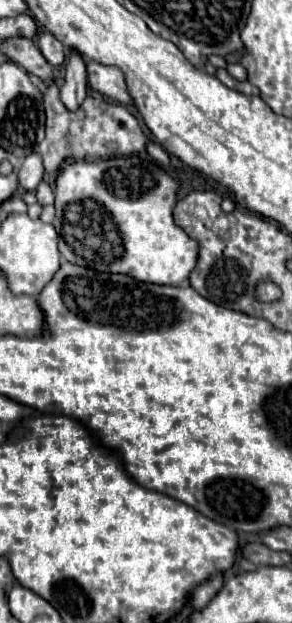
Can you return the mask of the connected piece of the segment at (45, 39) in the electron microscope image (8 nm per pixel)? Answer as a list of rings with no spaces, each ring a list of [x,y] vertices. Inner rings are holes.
[[[41,33],[39,35],[39,49],[43,53],[43,57],[53,65],[59,67],[65,61],[65,49],[61,45],[61,41],[57,41],[51,33]]]

